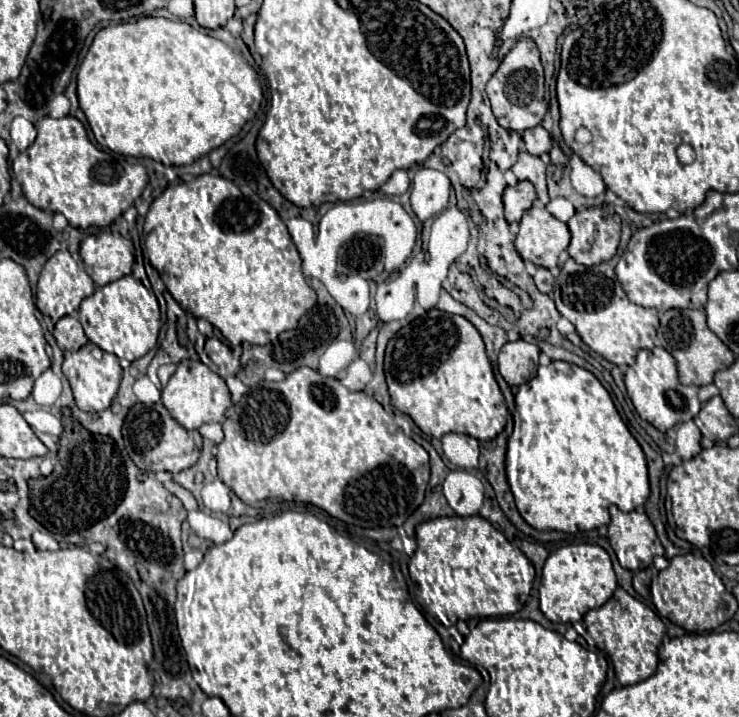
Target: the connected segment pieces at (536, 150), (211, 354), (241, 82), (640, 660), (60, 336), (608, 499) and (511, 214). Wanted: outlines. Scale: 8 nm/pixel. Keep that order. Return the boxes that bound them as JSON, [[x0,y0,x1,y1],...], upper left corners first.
[[523,126,551,156],[200,338,239,378],[77,18,261,176],[573,588,665,686],[53,316,87,350],[505,360,649,533],[503,180,535,222]]

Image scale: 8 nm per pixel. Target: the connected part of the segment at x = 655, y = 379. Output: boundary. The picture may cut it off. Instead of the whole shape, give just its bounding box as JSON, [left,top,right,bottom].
[625,348,699,432]

